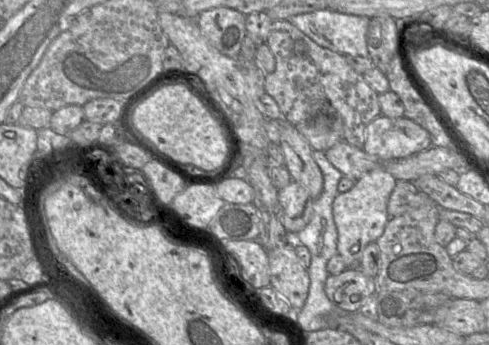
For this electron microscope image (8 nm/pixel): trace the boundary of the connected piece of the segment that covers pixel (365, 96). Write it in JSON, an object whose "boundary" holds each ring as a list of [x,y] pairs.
{"boundary":[[[274,20],[267,40],[275,61],[274,72],[266,74],[264,88],[277,103],[282,118],[292,124],[305,124],[321,114],[340,117],[344,124],[343,140],[350,145],[363,149],[366,140],[366,126],[382,115],[378,94],[346,62],[345,56],[322,48],[292,25],[288,20]]]}

